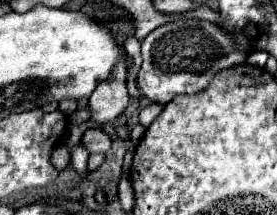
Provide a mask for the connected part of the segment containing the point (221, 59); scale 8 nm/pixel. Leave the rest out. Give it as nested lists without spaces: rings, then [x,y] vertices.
[[[179,19],[151,31],[141,41],[143,63],[137,75],[137,85],[153,103],[169,103],[175,95],[193,95],[207,89],[209,81],[223,69],[245,63],[251,51],[251,41],[243,31],[227,31],[203,19]]]

